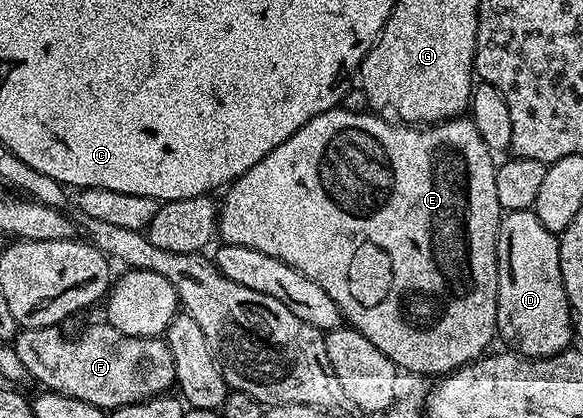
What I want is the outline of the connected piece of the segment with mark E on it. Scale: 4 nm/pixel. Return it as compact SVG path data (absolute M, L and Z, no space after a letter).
M345 109L325 111L312 117L312 121L296 129L288 141L276 145L272 153L256 161L248 173L225 188L226 196L220 199L216 231L222 243L244 245L268 253L268 257L292 265L292 269L304 273L304 277L312 277L312 281L336 301L343 320L353 330L368 337L395 367L414 375L445 377L467 363L481 359L491 350L490 342L498 335L498 230L504 212L496 198L496 159L488 145L484 145L480 133L476 133L476 125L469 117L444 119L437 125L403 125L398 121L390 124L382 119L385 118L378 113Z

